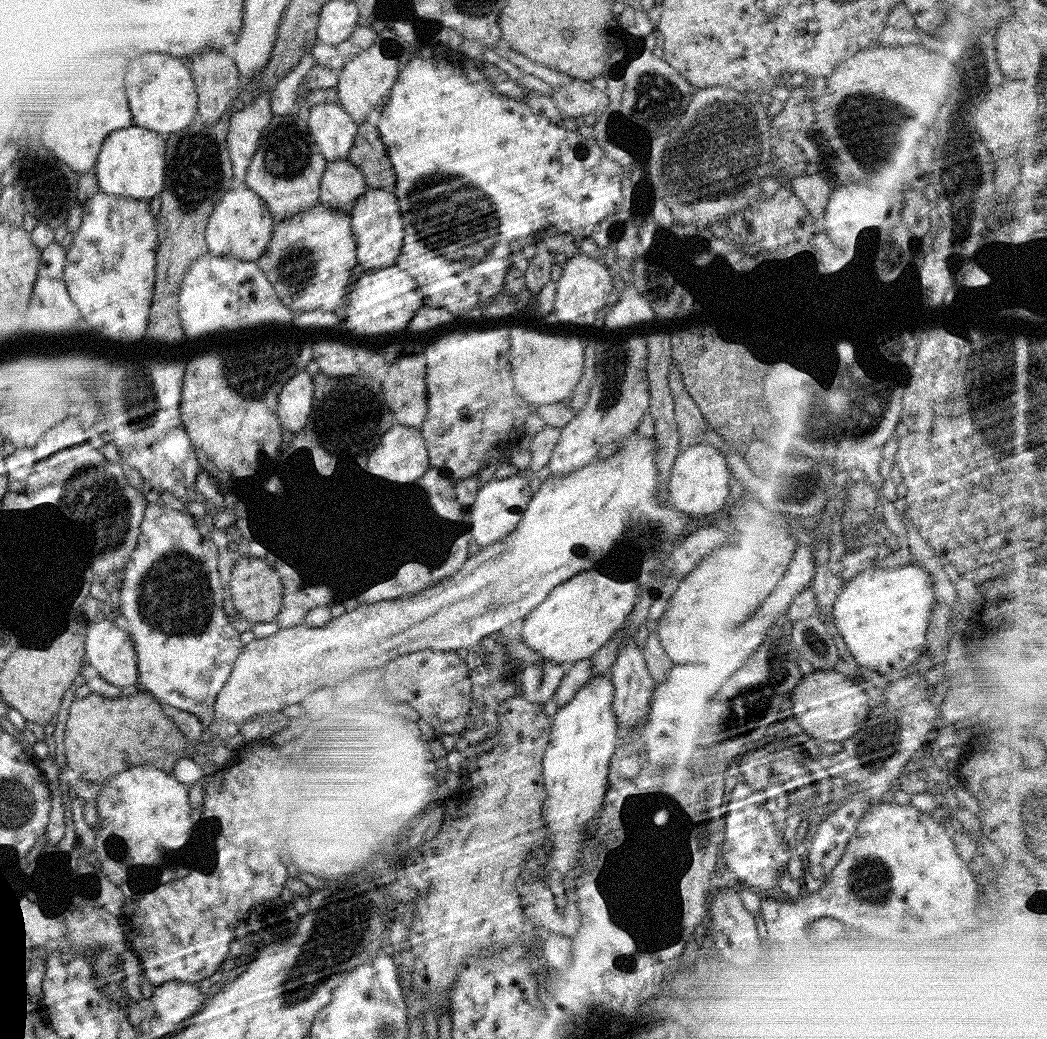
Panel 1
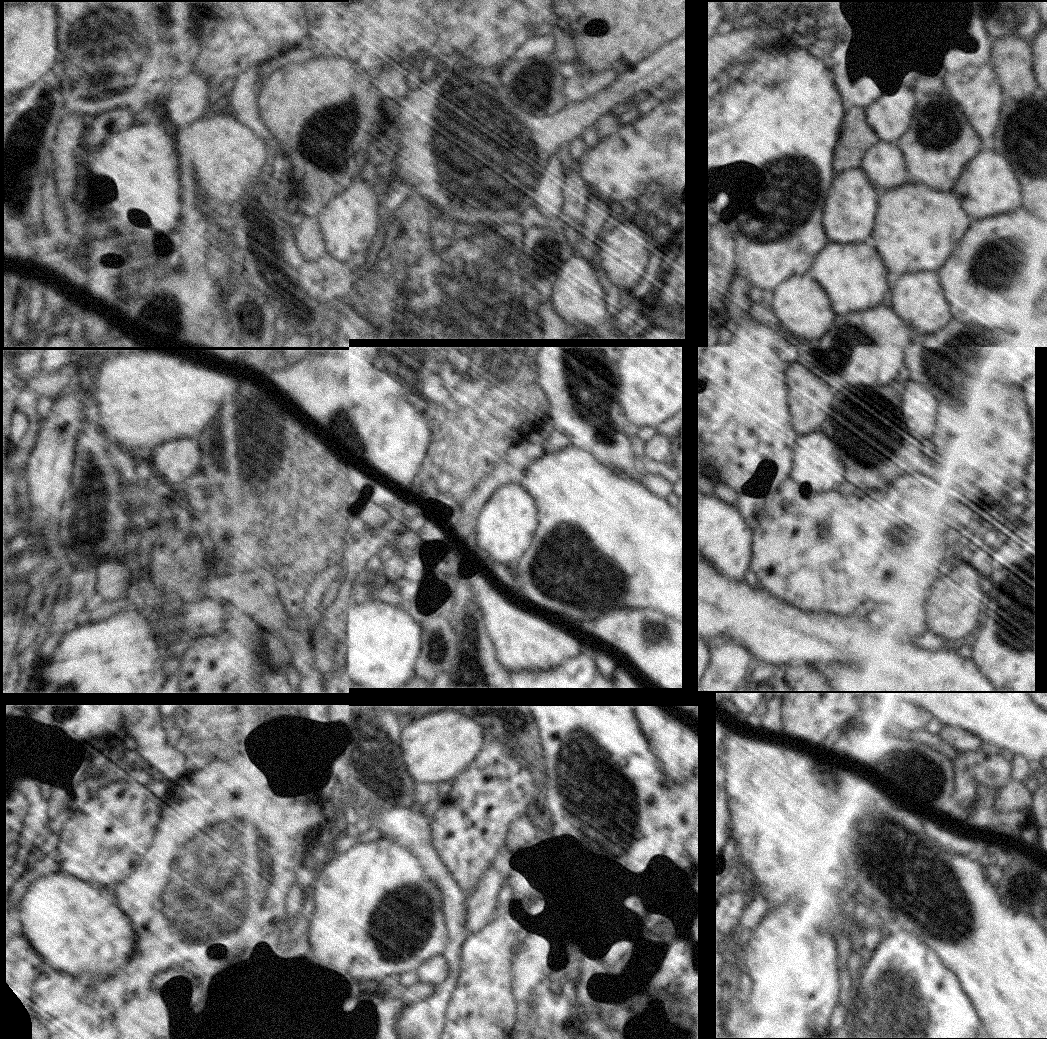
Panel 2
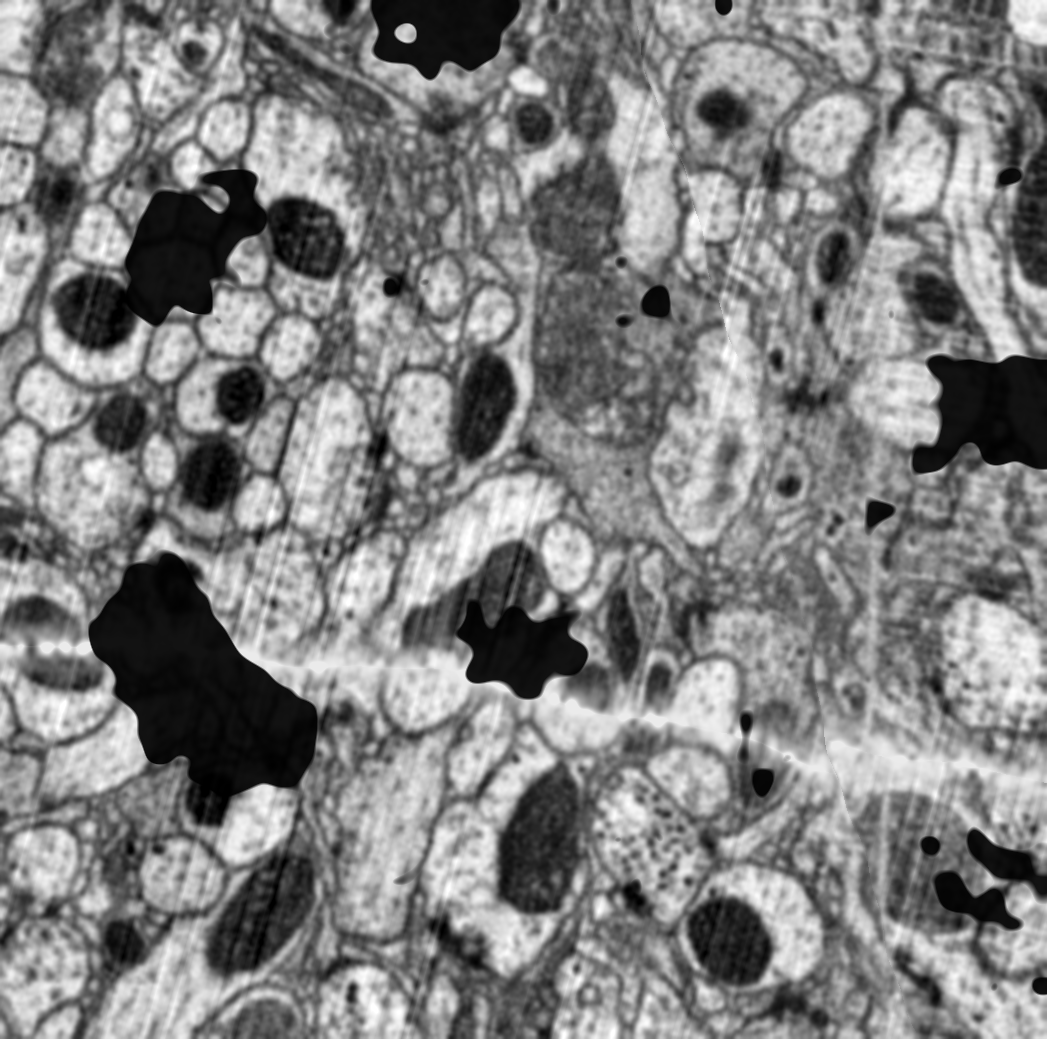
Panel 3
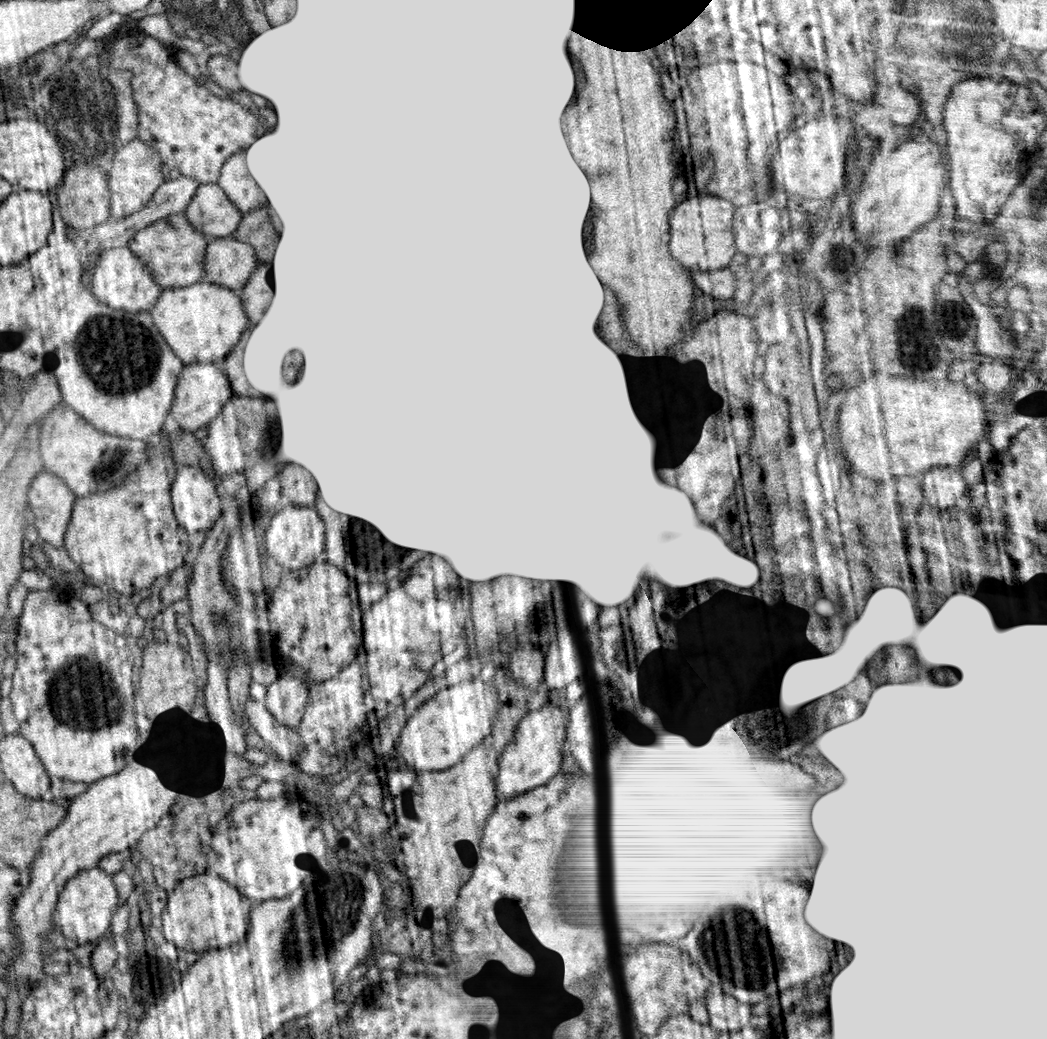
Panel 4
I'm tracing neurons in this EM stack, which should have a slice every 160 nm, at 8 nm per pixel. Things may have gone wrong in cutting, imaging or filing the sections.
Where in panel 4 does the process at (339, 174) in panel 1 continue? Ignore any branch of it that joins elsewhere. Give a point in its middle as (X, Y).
(229, 263)

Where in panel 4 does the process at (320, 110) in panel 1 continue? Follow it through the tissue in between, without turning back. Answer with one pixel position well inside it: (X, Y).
(211, 213)

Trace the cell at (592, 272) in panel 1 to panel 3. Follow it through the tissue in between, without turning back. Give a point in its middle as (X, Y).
(441, 283)

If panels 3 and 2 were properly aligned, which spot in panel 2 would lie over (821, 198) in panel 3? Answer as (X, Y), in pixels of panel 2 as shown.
(251, 225)

